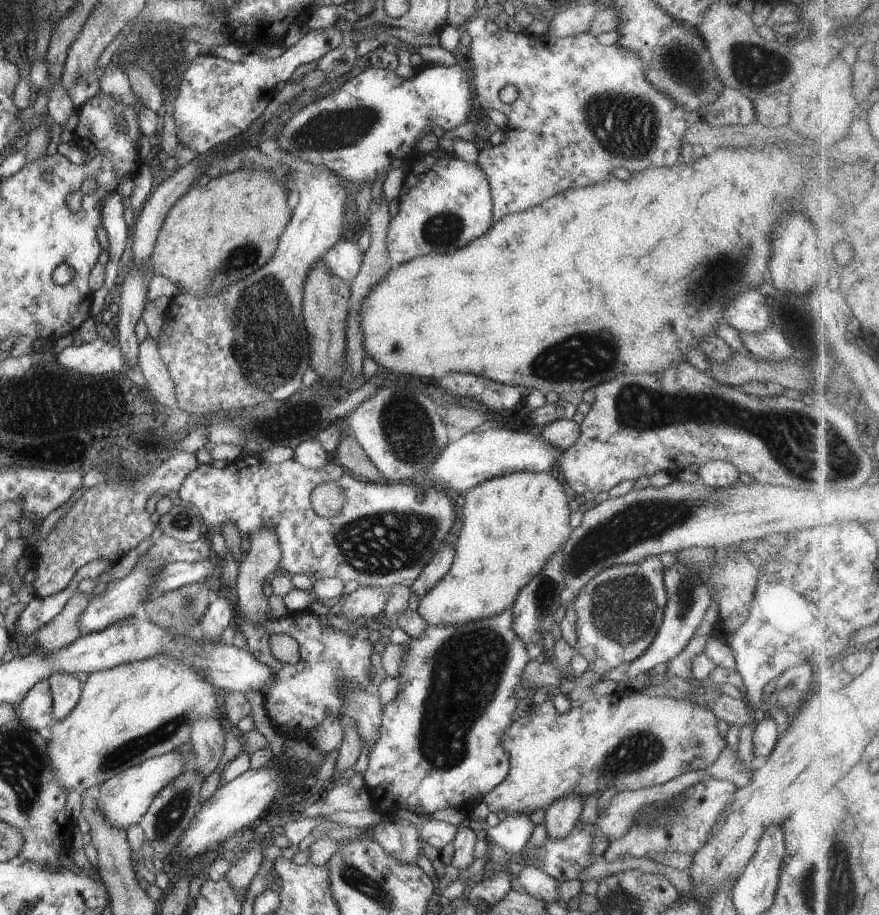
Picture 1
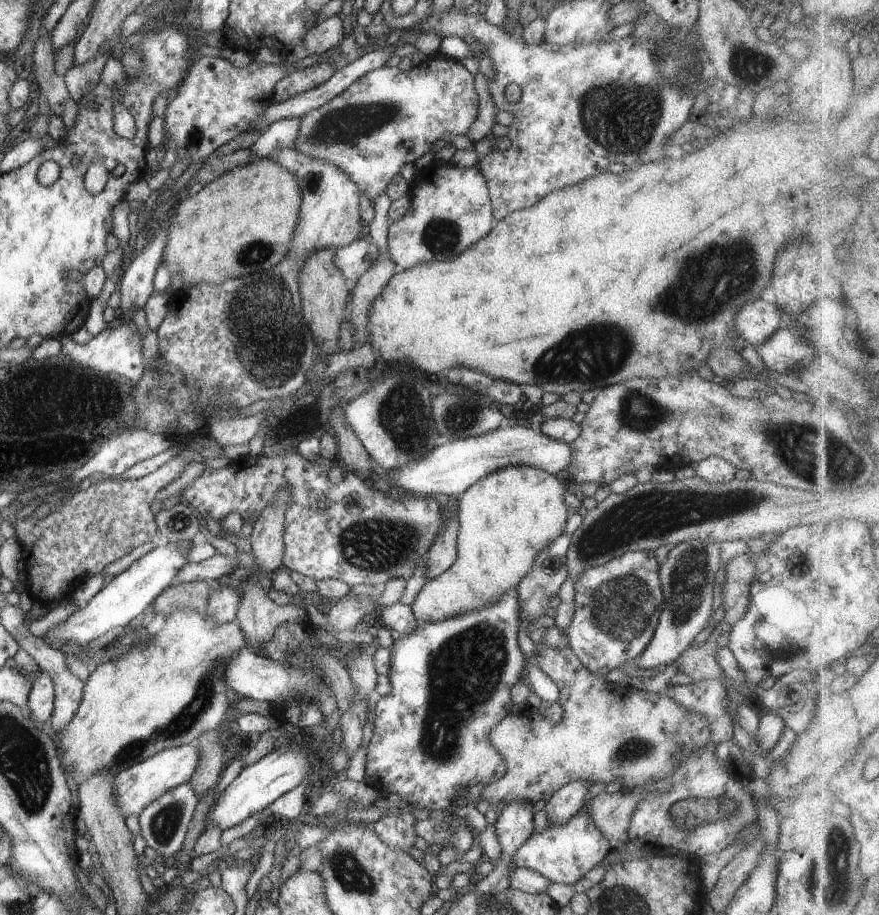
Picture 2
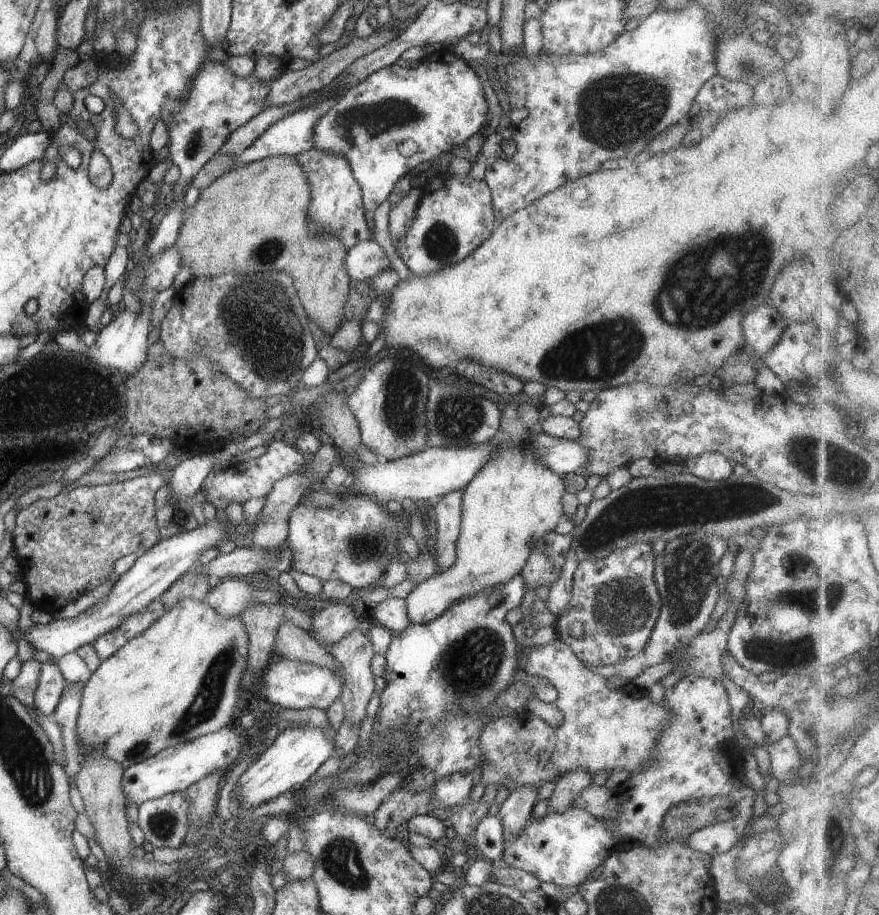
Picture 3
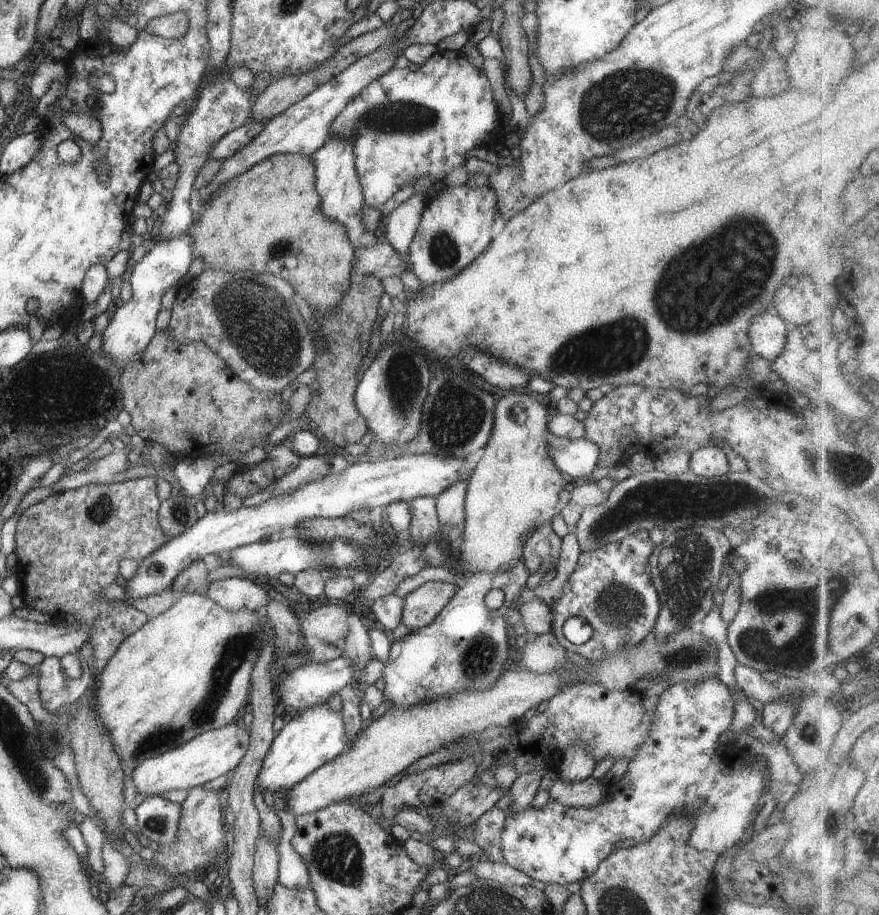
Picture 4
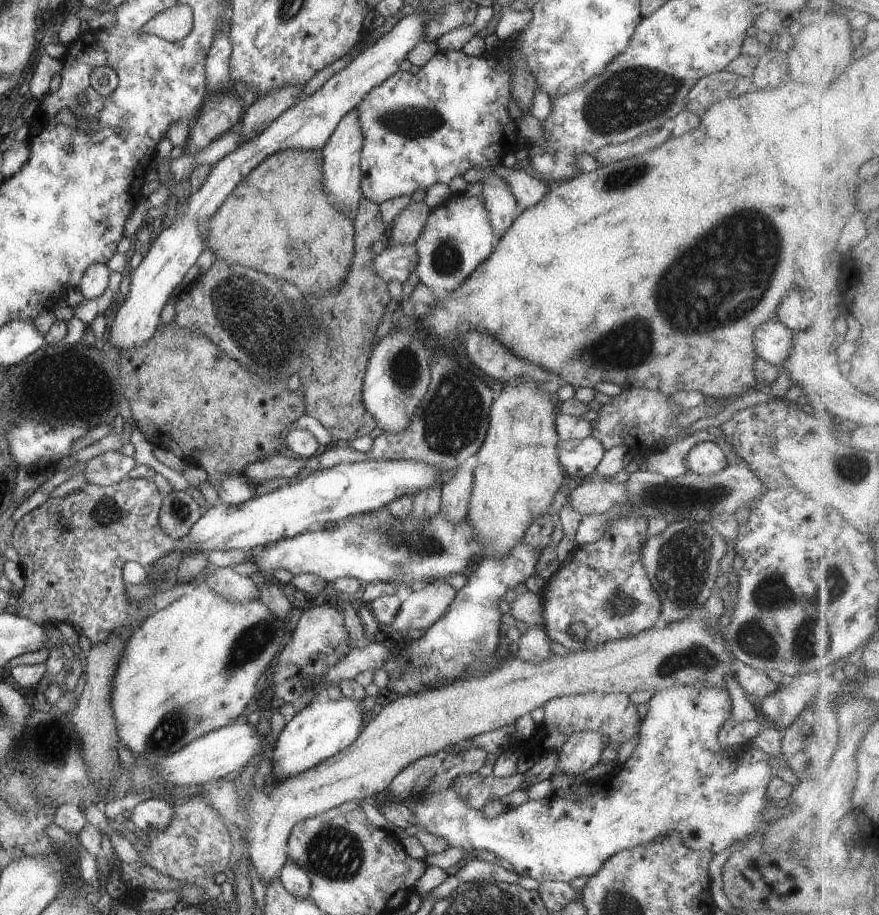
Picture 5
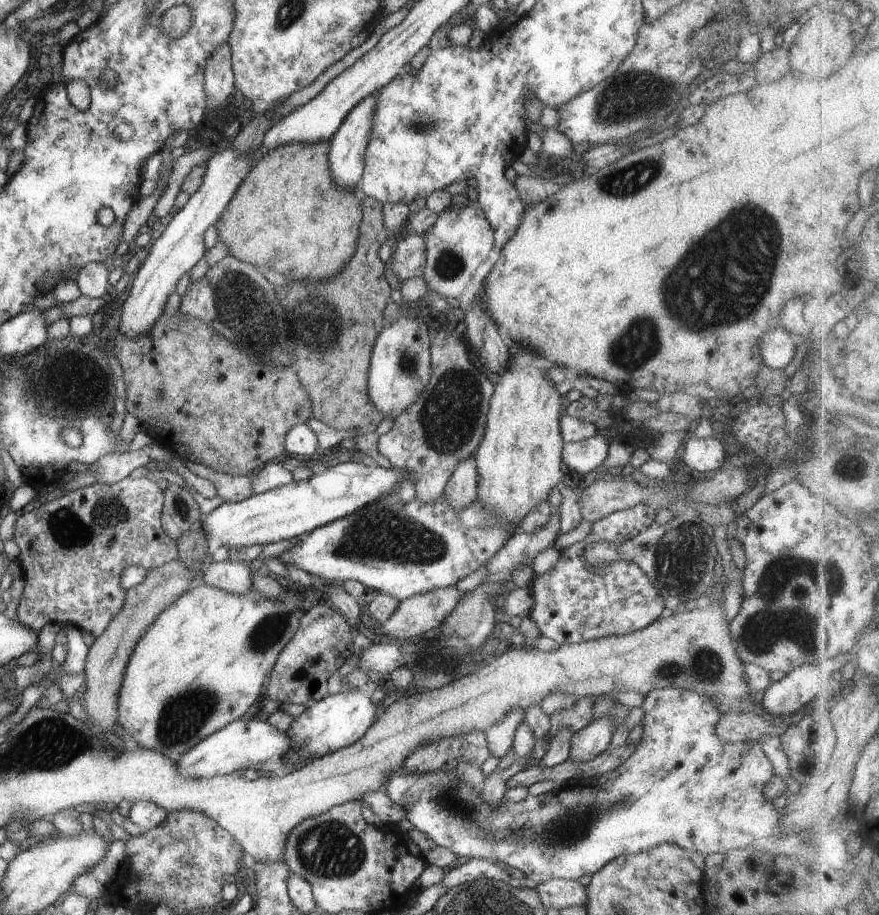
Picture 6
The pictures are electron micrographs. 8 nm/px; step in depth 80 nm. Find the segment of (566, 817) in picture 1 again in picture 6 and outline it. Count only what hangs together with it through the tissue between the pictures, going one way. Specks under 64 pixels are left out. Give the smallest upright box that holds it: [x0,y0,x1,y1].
[569,718,615,762]

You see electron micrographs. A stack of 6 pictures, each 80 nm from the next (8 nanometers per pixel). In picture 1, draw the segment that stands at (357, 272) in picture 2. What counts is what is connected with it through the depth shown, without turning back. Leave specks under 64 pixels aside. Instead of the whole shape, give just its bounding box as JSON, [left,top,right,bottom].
[323,239,363,283]

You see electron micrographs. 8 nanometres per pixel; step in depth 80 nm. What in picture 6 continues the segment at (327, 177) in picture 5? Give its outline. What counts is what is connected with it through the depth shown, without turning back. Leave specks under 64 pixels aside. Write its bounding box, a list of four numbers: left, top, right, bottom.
[328,92,378,189]

